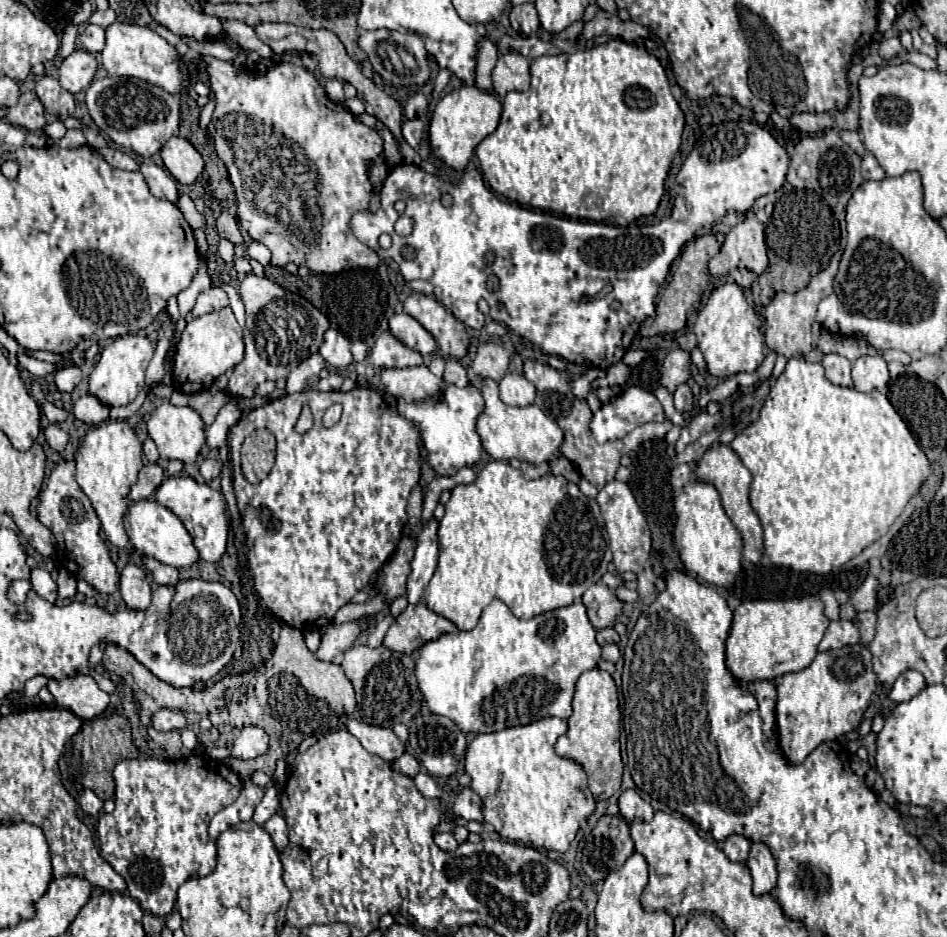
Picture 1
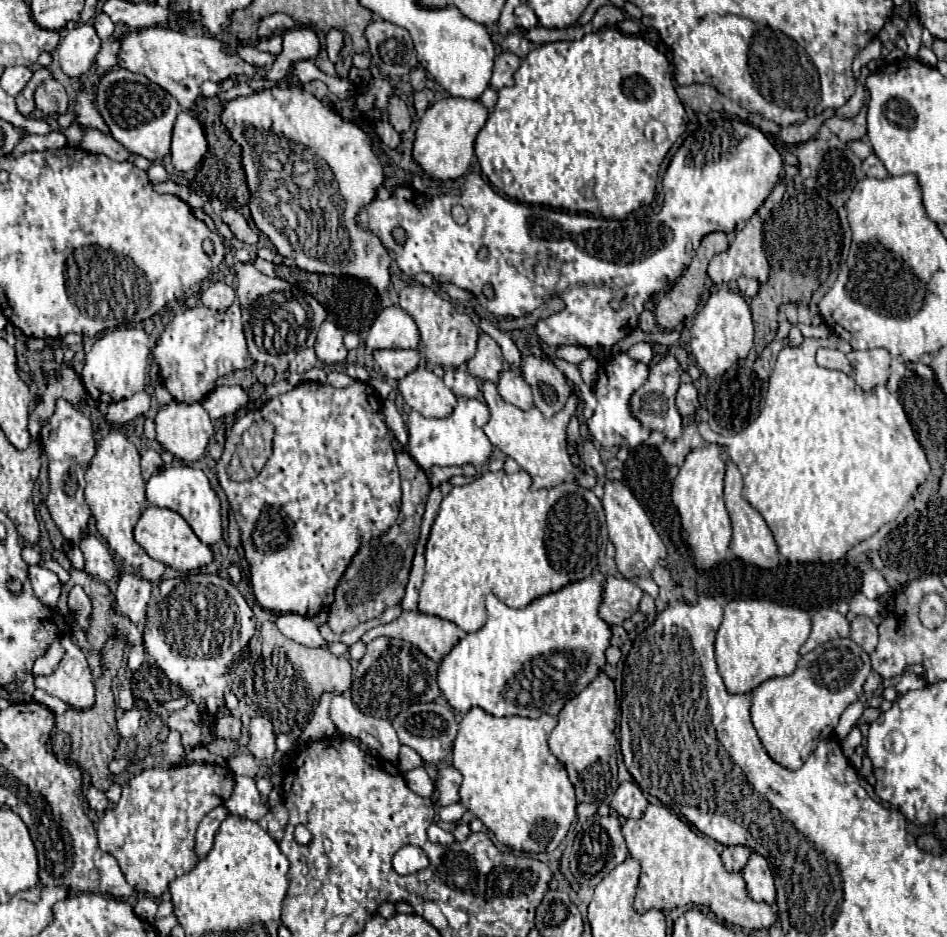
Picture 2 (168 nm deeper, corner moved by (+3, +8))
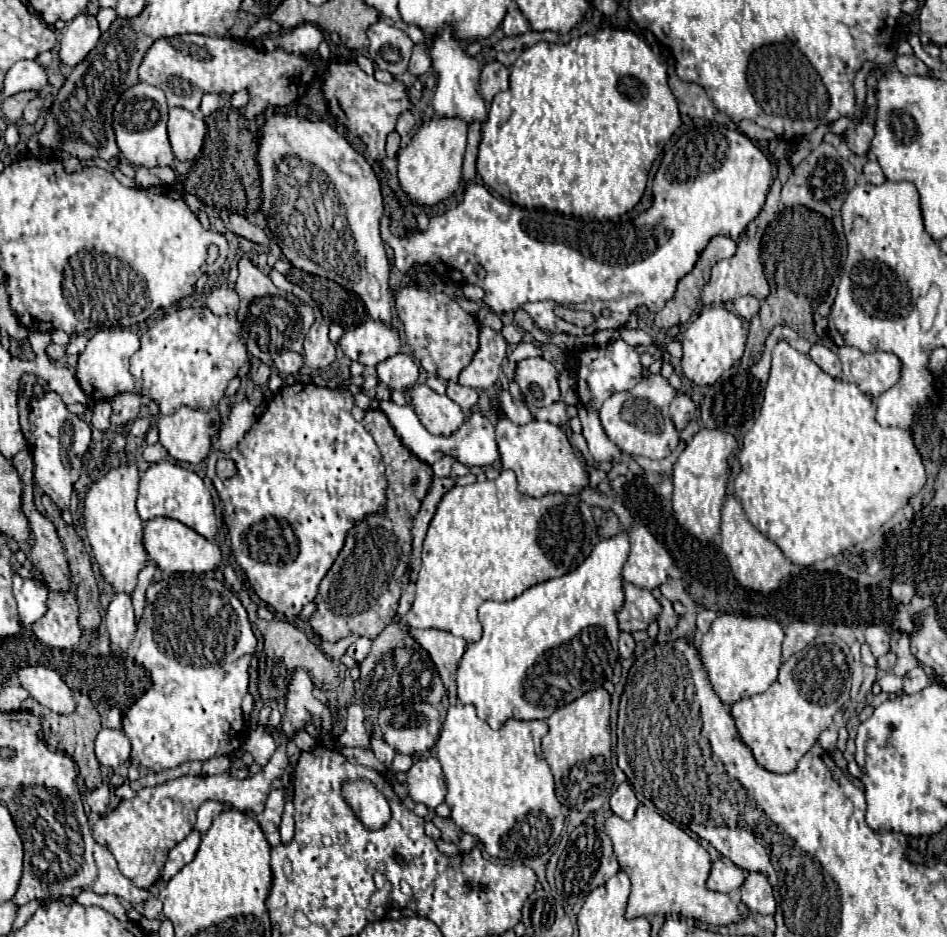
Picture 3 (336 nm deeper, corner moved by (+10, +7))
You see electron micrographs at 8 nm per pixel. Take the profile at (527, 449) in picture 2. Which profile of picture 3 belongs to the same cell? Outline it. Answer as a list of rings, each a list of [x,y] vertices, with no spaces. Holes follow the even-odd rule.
[[[505,415],[497,419],[495,425],[497,445],[501,453],[503,469],[511,469],[517,475],[519,491],[531,497],[543,497],[545,493],[565,493],[579,495],[579,491],[589,483],[587,471],[575,457],[565,431],[549,421],[533,419],[527,425],[515,425]]]

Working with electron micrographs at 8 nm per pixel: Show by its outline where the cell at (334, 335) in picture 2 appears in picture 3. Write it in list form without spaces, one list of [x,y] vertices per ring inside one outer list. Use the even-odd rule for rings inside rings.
[[[319,317],[305,339],[305,365],[325,369],[335,361],[335,345],[329,341],[329,325]]]

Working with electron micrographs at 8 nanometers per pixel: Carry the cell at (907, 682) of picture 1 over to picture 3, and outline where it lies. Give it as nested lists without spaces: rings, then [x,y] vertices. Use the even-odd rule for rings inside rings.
[[[915,667],[915,669],[911,669],[911,671],[903,677],[903,691],[905,691],[907,695],[913,695],[913,693],[921,691],[927,683],[929,683],[929,679],[927,679],[925,671],[923,671],[921,667]]]

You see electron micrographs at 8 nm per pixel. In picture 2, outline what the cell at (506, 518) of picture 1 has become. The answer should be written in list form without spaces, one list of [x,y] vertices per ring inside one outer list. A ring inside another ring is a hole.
[[[500,470],[500,472],[486,472],[486,474],[482,474],[472,484],[454,486],[444,496],[444,500],[440,504],[440,510],[436,514],[436,520],[432,524],[432,532],[430,532],[430,538],[428,538],[428,544],[426,544],[426,552],[424,552],[424,556],[426,556],[426,576],[424,576],[424,584],[422,584],[422,590],[420,590],[420,602],[418,602],[418,610],[422,614],[438,616],[442,620],[454,622],[464,632],[478,632],[484,626],[484,622],[486,622],[486,612],[484,612],[484,598],[486,598],[486,594],[492,592],[504,604],[508,604],[512,608],[522,608],[522,606],[530,604],[534,598],[538,598],[542,594],[560,590],[562,586],[566,586],[570,582],[576,582],[576,580],[582,580],[582,578],[590,576],[592,570],[604,560],[604,552],[606,552],[606,544],[608,544],[608,534],[606,534],[606,526],[600,520],[602,504],[596,498],[596,494],[592,490],[586,490],[586,488],[582,488],[578,484],[570,484],[570,482],[564,482],[564,484],[560,484],[556,488],[550,488],[550,490],[542,488],[540,492],[530,490],[530,484],[532,484],[532,478],[524,470],[520,470],[516,474],[506,474],[504,470]]]

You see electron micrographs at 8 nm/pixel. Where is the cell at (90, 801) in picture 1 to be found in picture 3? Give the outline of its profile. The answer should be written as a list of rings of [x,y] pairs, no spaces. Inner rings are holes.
[[[104,783],[99,789],[93,789],[87,793],[87,805],[91,807],[91,811],[95,813],[105,813],[110,801],[110,789],[107,783]]]

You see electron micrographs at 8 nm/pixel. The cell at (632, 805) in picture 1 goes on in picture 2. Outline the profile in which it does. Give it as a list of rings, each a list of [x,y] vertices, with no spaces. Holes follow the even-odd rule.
[[[636,782],[620,784],[620,788],[612,798],[612,808],[624,818],[642,818],[642,814],[646,812],[646,806],[648,806],[648,800],[644,798]]]

